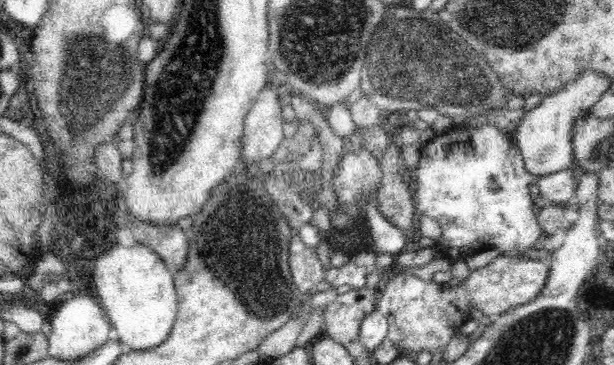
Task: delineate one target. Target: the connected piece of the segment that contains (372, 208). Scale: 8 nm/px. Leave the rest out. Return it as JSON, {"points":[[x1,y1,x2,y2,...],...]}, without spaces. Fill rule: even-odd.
{"points":[[375,199,375,205,369,205,367,209,367,217,371,219,369,233,375,241,375,253,399,255,407,243,407,238,401,229,397,229,383,217,378,208,378,200]]}

